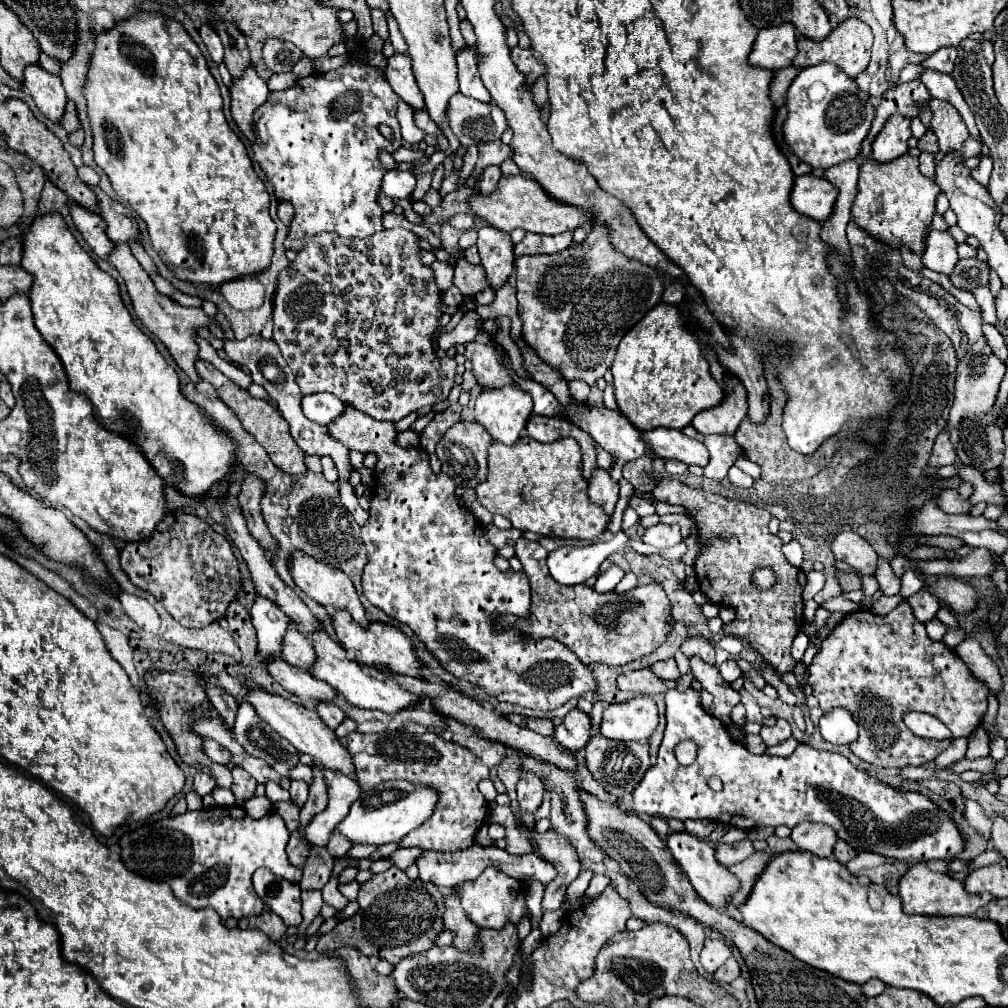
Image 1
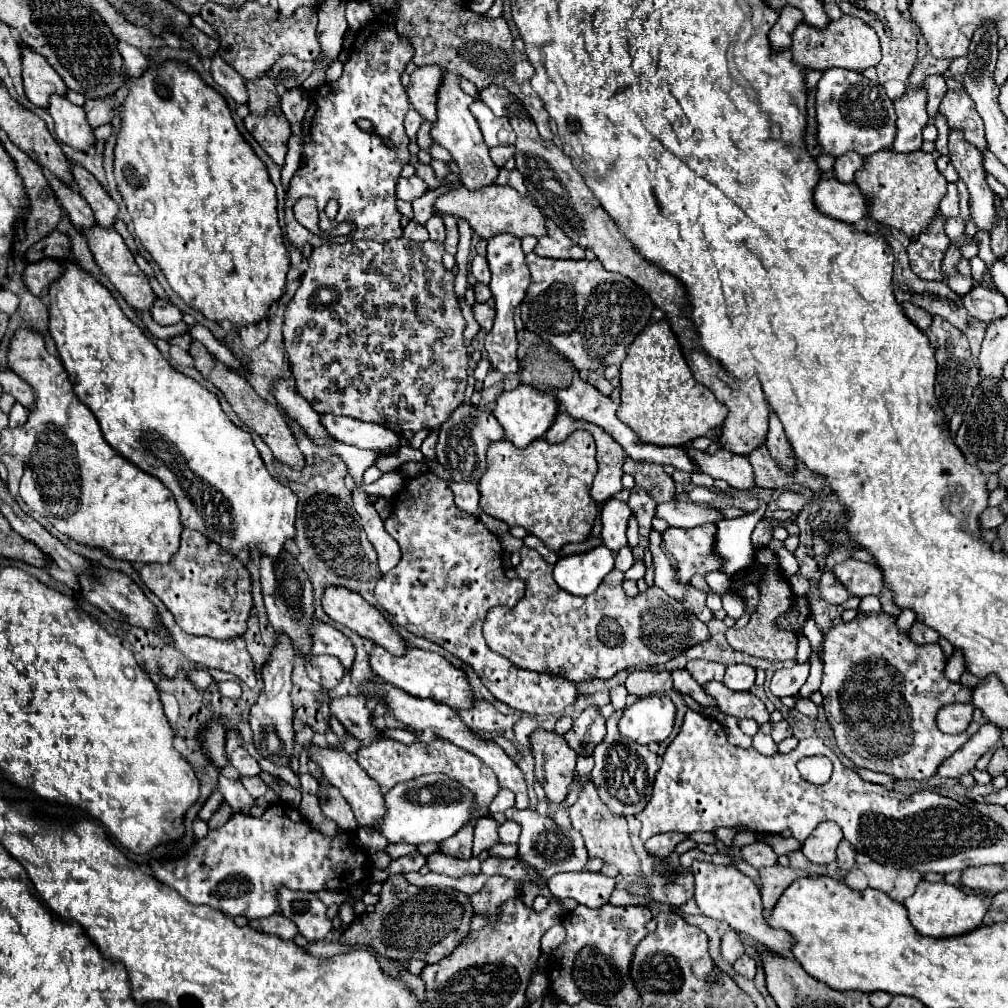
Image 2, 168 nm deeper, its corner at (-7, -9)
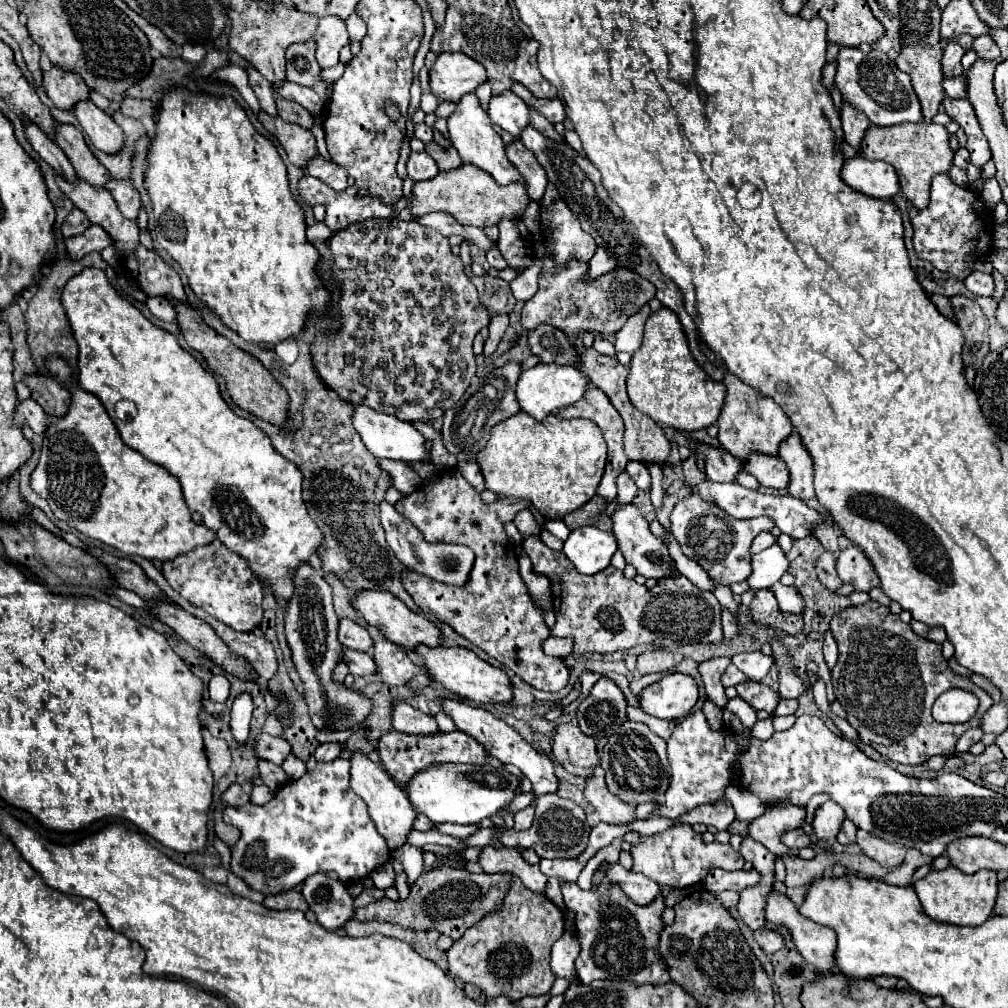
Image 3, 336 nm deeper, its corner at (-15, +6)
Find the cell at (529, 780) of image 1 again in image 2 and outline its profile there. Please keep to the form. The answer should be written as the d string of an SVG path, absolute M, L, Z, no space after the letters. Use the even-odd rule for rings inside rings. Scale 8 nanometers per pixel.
M535 729L531 733L535 757L535 777L543 785L549 801L561 803L567 797L569 785L575 779L577 753L555 731Z

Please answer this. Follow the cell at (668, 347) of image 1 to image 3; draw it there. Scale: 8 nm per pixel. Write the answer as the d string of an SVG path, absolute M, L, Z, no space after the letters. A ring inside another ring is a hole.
M663 306L647 320L643 344L631 358L627 394L633 406L653 418L657 424L693 432L707 428L717 420L725 400L725 386L711 380L707 372L693 360L679 318L675 312Z

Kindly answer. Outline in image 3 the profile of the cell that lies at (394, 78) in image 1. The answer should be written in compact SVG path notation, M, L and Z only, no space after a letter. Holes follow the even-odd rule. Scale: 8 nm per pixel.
M443 52L437 56L429 70L431 94L439 100L459 102L463 94L473 92L479 84L487 82L487 72L467 54Z

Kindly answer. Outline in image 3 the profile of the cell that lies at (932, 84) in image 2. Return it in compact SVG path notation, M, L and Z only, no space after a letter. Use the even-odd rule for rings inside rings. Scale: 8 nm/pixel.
M949 42L945 52L943 52L943 74L945 78L957 78L963 74L963 66L961 66L961 58L963 58L965 50L955 44L955 42Z

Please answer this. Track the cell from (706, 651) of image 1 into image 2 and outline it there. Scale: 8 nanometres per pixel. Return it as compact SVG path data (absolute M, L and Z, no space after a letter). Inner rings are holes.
M693 659L691 663L687 663L685 667L691 677L699 683L699 685L705 685L709 681L721 681L723 675L725 675L725 665L721 663L711 663L711 661L701 661L701 659Z

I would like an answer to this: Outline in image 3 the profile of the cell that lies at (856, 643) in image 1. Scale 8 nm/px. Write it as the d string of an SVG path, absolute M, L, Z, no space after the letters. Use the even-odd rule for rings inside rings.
M869 600L861 606L849 606L839 616L831 618L831 632L839 646L839 660L831 670L835 696L847 712L847 722L857 730L863 744L873 746L879 754L895 760L899 764L923 764L931 756L951 754L959 736L969 728L979 728L983 714L993 706L993 698L979 686L975 686L969 678L951 672L947 660L941 654L941 644L931 640L923 640L917 636L909 624L901 622L897 614L893 614L887 606ZM949 688L967 688L979 698L979 710L975 718L965 724L941 724L931 716L931 706L937 696Z

